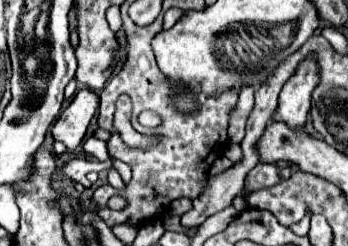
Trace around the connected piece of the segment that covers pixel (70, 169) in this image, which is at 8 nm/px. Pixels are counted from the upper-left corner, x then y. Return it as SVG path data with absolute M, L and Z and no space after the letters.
M109 156L105 162L95 162L94 160L73 158L65 163L61 170L74 182L82 184L85 188L90 188L92 184L86 178L86 174L91 171L108 171L112 168L113 159L112 156Z

